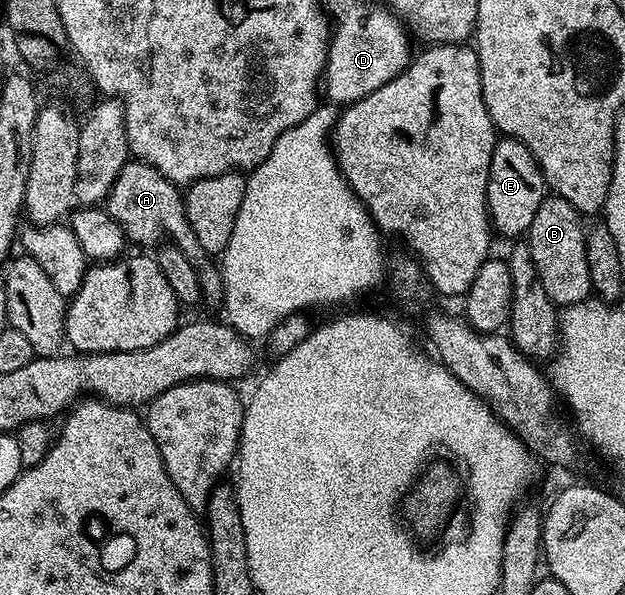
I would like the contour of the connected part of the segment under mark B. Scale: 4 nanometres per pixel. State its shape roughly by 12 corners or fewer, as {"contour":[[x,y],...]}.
{"contour":[[548,196],[528,231],[558,308],[592,294],[583,215]]}

